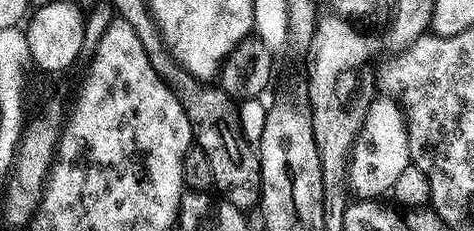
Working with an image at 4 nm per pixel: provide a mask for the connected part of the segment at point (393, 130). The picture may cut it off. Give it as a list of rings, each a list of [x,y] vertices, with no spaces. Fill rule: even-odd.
[[[386,95],[376,96],[351,147],[346,184],[356,198],[379,199],[394,190],[401,171],[405,171],[405,167],[409,164],[411,164],[411,152],[407,120],[403,118],[399,102],[391,100]]]

